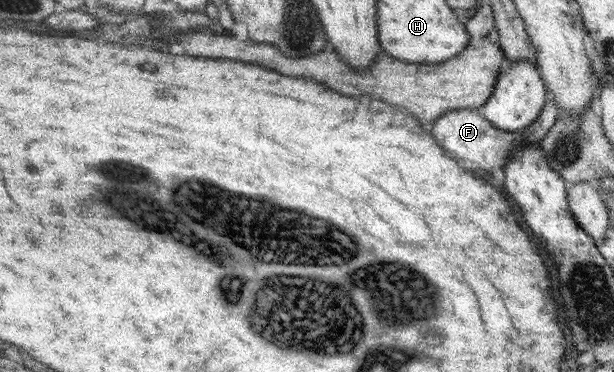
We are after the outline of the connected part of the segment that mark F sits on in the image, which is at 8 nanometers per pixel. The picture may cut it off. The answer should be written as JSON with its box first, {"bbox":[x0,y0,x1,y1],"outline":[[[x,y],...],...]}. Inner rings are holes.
{"bbox":[433,95,561,173],"outline":[[[551,95],[549,98],[550,100],[547,100],[537,121],[529,128],[517,132],[499,129],[494,123],[484,118],[479,109],[456,109],[437,118],[437,121],[433,123],[433,133],[435,133],[435,137],[439,137],[439,145],[443,145],[453,157],[471,159],[471,161],[479,163],[481,169],[491,173],[497,167],[503,169],[506,166],[510,157],[515,154],[515,148],[524,148],[543,141],[550,129],[556,124],[561,111],[558,101],[551,98]]]}

